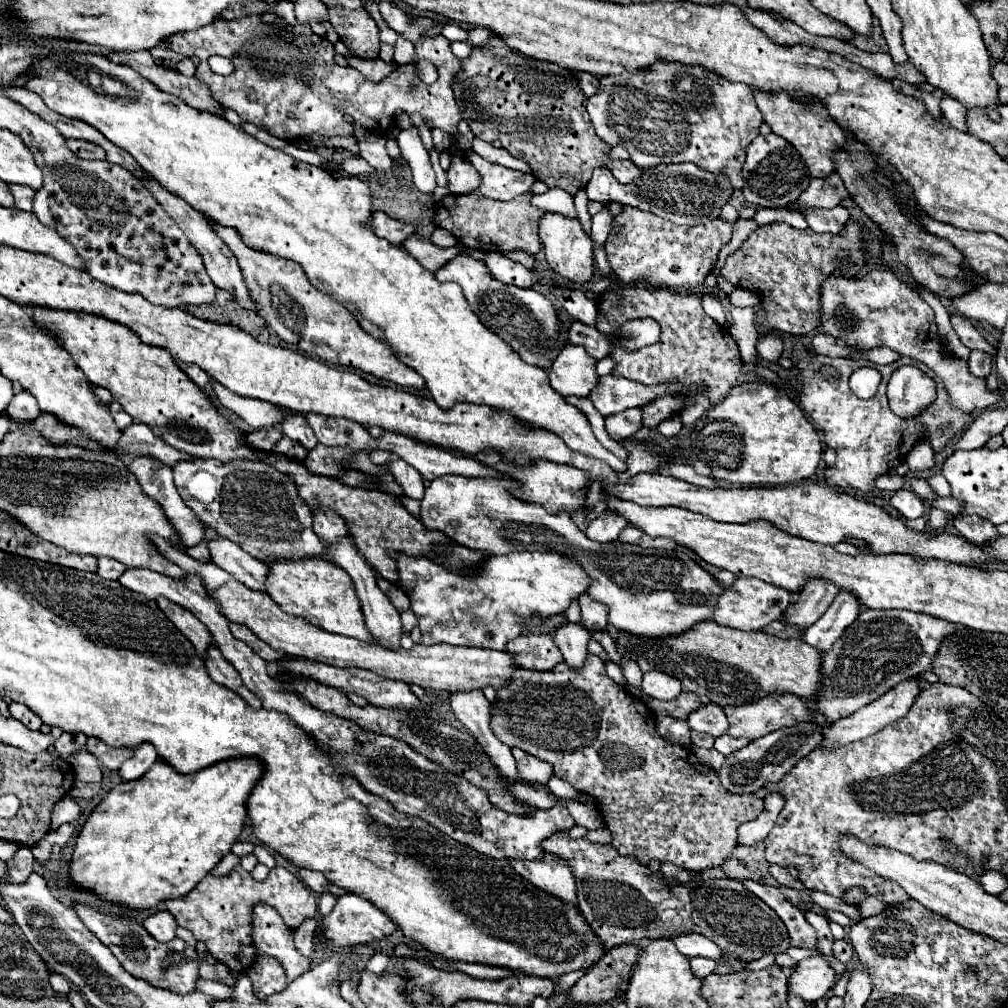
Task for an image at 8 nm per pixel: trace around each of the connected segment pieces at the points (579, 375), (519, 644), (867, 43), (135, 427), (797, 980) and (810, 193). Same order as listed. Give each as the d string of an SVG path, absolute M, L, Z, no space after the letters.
M567 344L557 360L553 362L549 376L551 376L551 386L555 392L561 396L579 396L587 398L591 388L599 384L599 374L595 370L597 360L593 360L583 346L573 346Z
M547 634L519 636L507 642L503 650L507 650L515 658L515 666L523 670L543 672L543 670L551 670L563 660L553 638Z
M875 18L873 20L873 34L871 36L855 36L851 40L853 46L857 46L859 50L865 50L865 52L887 52L887 44L885 44L885 38L881 34L881 26L879 26L879 20Z
M131 424L129 428L123 430L123 436L119 440L119 448L123 452L115 452L119 458L127 460L127 464L137 458L137 454L151 454L157 460L165 462L167 466L175 466L181 460L195 460L195 456L183 454L181 450L175 450L167 446L161 438L157 438L147 426L143 424Z
M823 956L801 960L789 978L789 990L805 1002L823 998L831 986L835 986L835 970Z
M833 172L827 180L811 180L809 188L799 196L799 204L803 206L817 206L817 208L835 208L839 206L845 198L849 198L849 192L839 178L837 172Z

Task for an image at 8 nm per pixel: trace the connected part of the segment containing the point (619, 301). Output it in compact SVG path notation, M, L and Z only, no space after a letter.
M629 286L621 292L607 288L597 302L597 320L595 326L599 332L615 332L623 322L633 318L653 318L661 326L659 343L644 347L639 352L631 352L611 345L609 356L617 362L613 374L625 376L629 380L641 384L661 384L661 382L679 382L683 386L703 386L707 384L707 392L711 402L723 400L729 390L735 386L737 378L743 370L743 360L735 340L729 332L709 318L701 306L701 298L695 294L679 294L665 296L663 290L647 290L641 286Z

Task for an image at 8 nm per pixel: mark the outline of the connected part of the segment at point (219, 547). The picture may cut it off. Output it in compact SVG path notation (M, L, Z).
M217 538L213 542L207 542L211 552L211 562L229 572L237 582L247 586L249 590L263 590L267 580L267 564L259 562L257 558L249 556L245 550L241 550L237 544L229 542L227 538Z

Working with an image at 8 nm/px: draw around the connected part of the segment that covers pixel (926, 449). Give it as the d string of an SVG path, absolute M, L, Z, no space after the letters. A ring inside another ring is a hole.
M919 442L915 444L915 448L907 454L907 466L909 472L917 474L923 470L933 470L935 466L935 456L933 456L933 448L929 446L929 442Z

